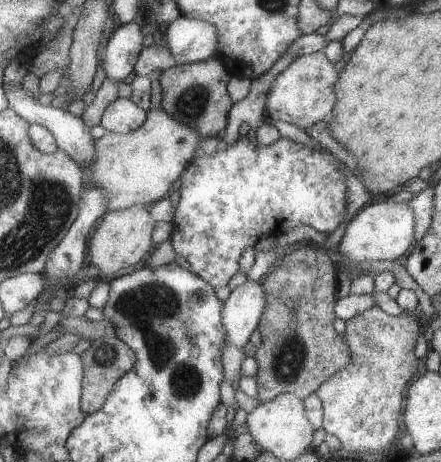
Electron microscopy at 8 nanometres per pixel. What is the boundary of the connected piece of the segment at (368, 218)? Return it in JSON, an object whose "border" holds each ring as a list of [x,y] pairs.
{"border":[[[377,199],[364,207],[347,224],[342,239],[334,252],[337,259],[343,262],[366,262],[391,260],[396,262],[397,258],[404,256],[408,250],[412,250],[416,242],[415,227],[418,215],[414,208],[407,202],[384,202]]]}

